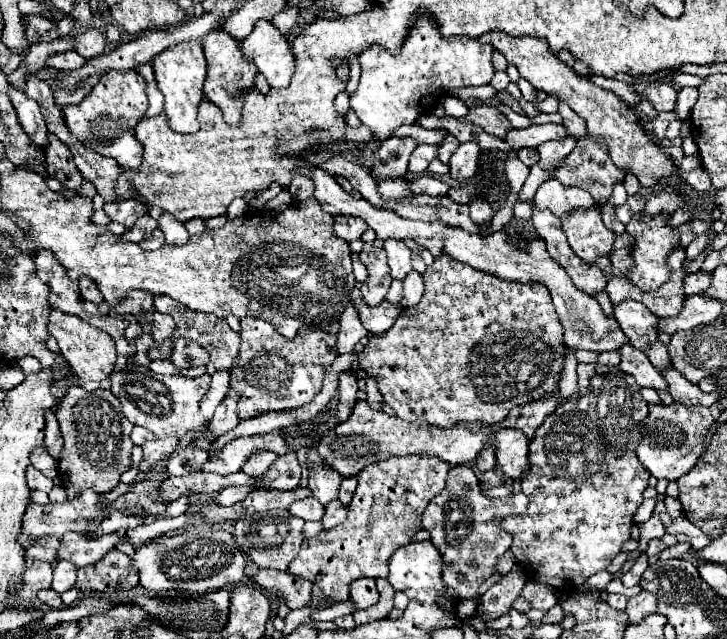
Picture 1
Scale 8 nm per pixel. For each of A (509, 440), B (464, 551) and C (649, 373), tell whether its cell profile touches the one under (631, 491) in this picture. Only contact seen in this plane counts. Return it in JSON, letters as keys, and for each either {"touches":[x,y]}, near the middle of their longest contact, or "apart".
{"A":{"touches":[527,460]},"B":{"touches":[513,514]},"C":{"touches":[630,375]}}

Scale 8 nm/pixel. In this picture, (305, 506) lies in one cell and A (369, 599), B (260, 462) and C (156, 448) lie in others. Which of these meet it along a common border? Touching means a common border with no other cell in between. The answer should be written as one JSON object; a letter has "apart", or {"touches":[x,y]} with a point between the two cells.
{"A":"apart","B":"apart","C":"apart"}

